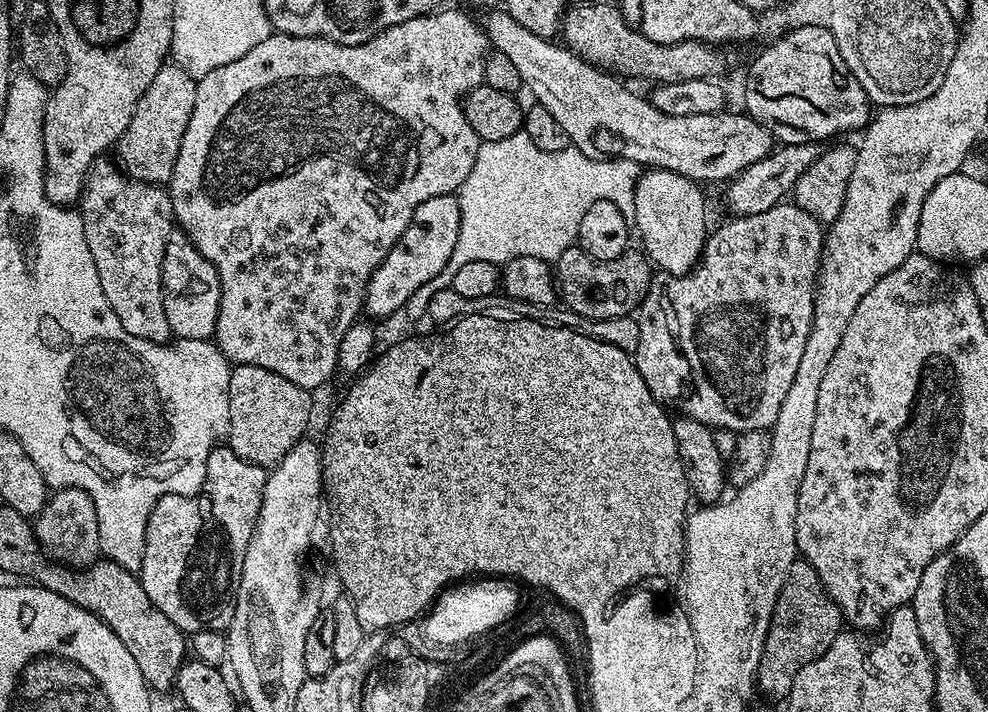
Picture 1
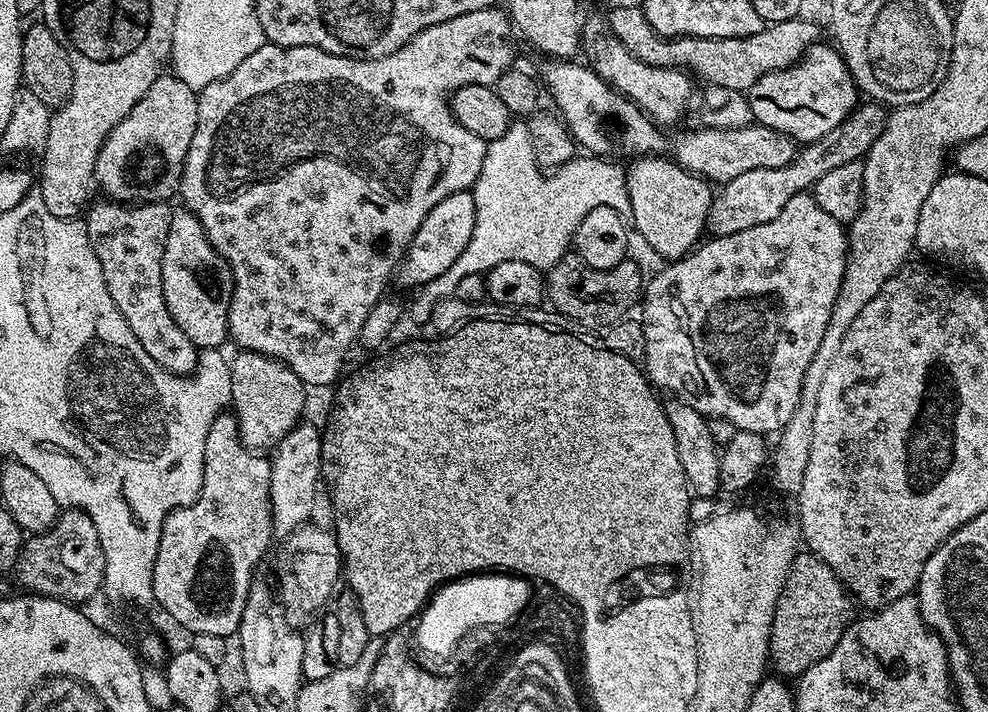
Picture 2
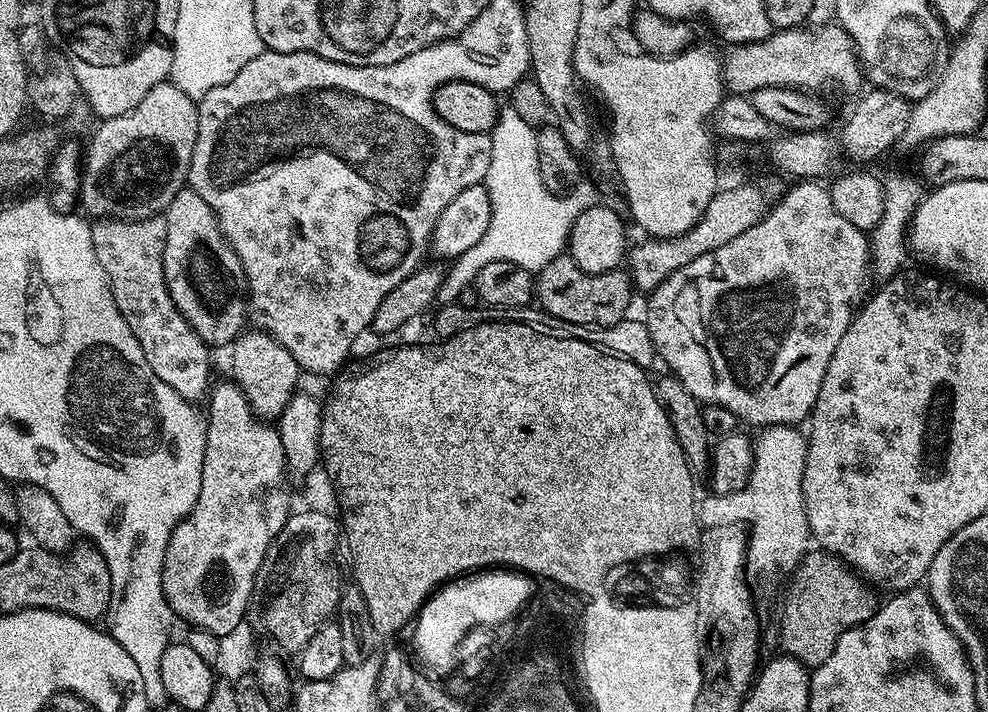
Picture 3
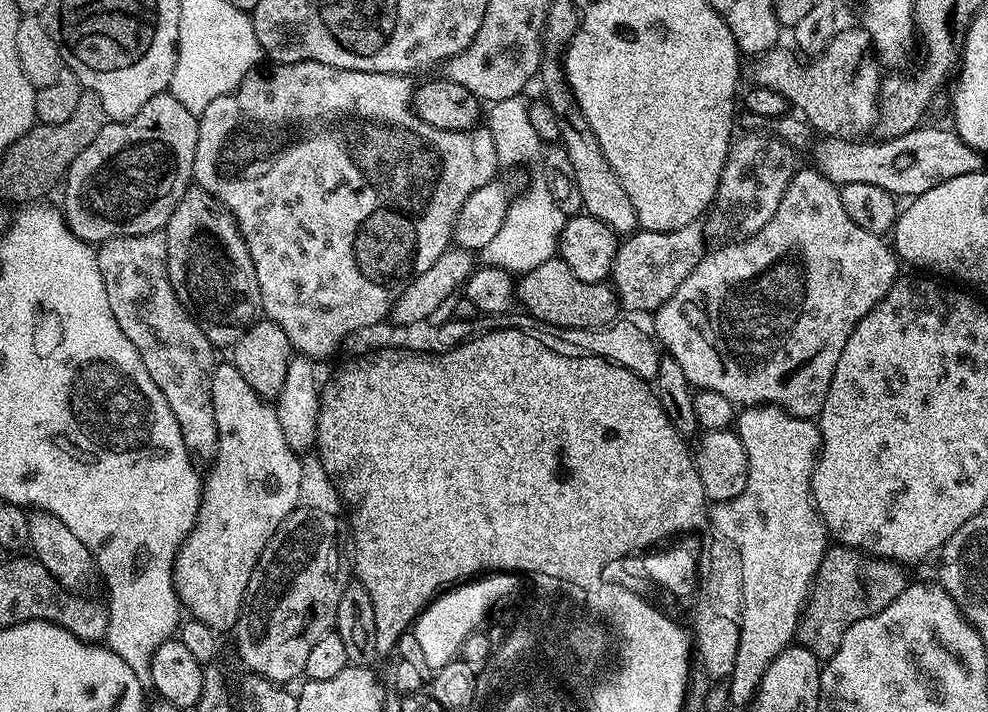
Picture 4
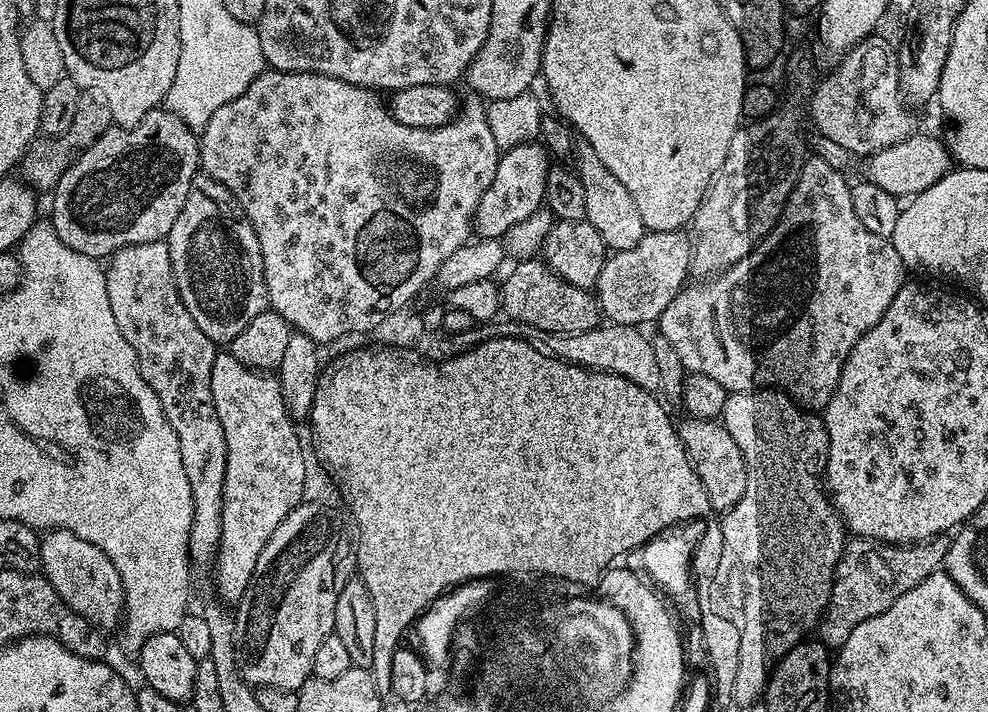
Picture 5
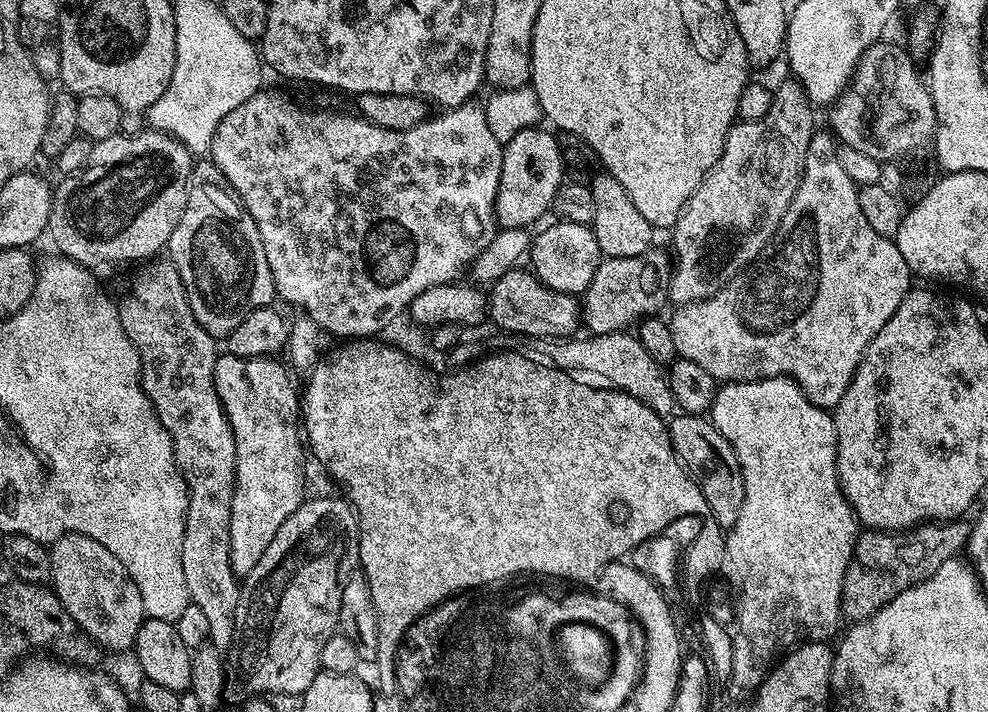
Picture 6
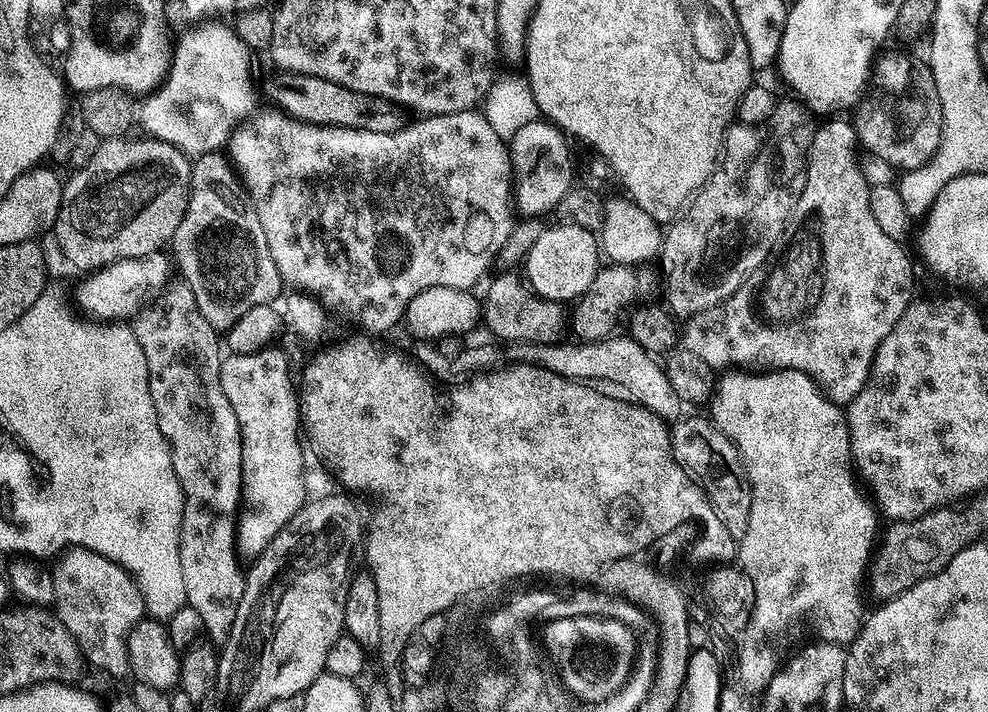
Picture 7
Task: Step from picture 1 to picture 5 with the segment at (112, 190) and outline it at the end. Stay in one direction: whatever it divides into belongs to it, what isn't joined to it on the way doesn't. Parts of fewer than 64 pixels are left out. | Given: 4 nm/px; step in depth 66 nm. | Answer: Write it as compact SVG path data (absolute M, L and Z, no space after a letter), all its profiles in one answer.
M164 240L142 242L118 250L107 261L104 277L106 294L110 294L110 310L114 310L114 322L118 322L122 338L126 338L126 342L130 342L130 346L136 351L142 378L146 378L150 390L158 394L158 402L162 402L162 410L174 434L178 434L182 467L186 470L186 478L190 478L190 494L194 498L194 518L190 522L188 543L189 561L200 568L207 564L208 567L215 565L216 551L222 538L222 502L226 474L226 438L222 434L222 422L218 422L218 410L214 410L214 394L210 394L210 370L214 366L217 345L206 338L206 334L198 330L198 322L190 318L190 310L186 310L178 294L168 245Z

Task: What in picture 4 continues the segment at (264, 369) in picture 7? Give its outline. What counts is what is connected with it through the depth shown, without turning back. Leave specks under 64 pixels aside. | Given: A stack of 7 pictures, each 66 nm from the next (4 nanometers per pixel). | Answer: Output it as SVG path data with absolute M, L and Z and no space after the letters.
M220 362L213 367L212 401L214 402L214 426L218 426L216 455L210 461L210 467L212 469L209 470L208 476L206 472L206 479L202 484L200 509L196 515L196 521L176 555L174 570L172 571L172 584L176 588L176 597L180 599L181 605L186 609L187 615L191 619L200 620L206 626L210 626L216 633L224 634L227 628L228 631L235 629L238 618L240 617L240 611L242 610L246 586L254 574L254 566L258 566L258 562L262 558L262 550L266 550L270 537L280 529L285 518L292 512L295 512L299 505L298 485L301 483L302 460L298 453L286 442L286 438L282 434L282 425L278 422L278 414L276 413L275 407L265 397L256 393L254 386L250 386L250 382L246 382L246 378L242 378L242 374L238 374L238 370L231 362L224 362L224 364Z

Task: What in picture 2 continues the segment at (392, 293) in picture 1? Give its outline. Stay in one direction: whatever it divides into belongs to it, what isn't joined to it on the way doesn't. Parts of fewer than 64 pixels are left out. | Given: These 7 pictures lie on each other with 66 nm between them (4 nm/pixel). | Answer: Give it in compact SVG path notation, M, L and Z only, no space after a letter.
M471 191L455 192L442 198L442 202L438 202L438 206L434 206L434 210L430 210L422 220L418 234L414 234L408 252L400 262L398 284L400 280L402 287L416 290L421 284L438 278L438 274L446 274L446 270L458 262L458 254L466 250L466 242L470 242L470 234L474 234L475 217L476 207Z

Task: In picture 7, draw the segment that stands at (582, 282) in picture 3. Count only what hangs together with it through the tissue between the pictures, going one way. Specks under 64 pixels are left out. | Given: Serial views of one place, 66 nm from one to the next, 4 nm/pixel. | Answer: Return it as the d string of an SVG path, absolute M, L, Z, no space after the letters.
M504 270L501 273L501 276L494 277L495 275L493 275L487 281L487 284L489 283L488 293L483 293L483 327L488 327L497 336L493 336L497 341L513 340L513 345L516 346L525 342L535 342L538 344L557 343L561 339L560 331L563 328L565 331L566 328L565 305L555 300L541 299L515 271Z

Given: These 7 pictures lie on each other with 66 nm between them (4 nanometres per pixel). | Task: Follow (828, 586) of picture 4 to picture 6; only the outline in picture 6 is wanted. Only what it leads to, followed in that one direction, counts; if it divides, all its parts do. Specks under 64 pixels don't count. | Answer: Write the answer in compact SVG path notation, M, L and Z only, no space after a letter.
M964 518L947 522L918 524L898 532L868 530L859 537L852 566L844 579L842 612L849 621L859 622L873 616L902 590L910 590L918 582L930 578L942 562L959 557L965 551L972 524Z

